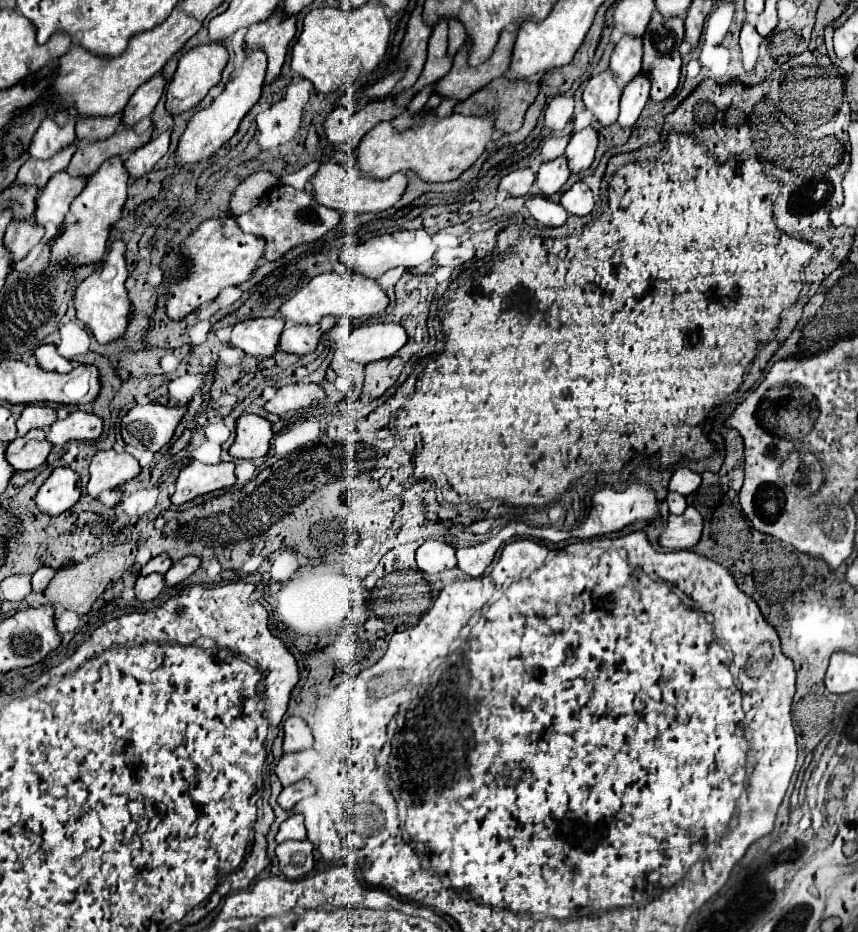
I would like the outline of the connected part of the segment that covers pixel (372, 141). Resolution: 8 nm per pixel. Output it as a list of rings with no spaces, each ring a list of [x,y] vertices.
[[[420,111],[412,127],[402,133],[394,131],[392,121],[378,123],[354,151],[354,165],[360,169],[362,177],[372,177],[378,181],[388,179],[394,173],[414,171],[416,177],[426,183],[448,183],[474,165],[492,139],[492,133],[494,119],[490,115],[466,117],[454,113],[446,119],[436,119],[432,111]]]

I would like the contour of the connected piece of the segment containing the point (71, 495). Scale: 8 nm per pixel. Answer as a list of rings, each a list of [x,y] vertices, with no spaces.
[[[56,467],[42,483],[36,495],[40,511],[48,515],[60,515],[68,511],[80,497],[80,477],[70,467]]]

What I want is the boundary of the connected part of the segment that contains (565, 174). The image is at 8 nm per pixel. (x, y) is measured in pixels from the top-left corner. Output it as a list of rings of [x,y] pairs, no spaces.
[[[560,155],[552,161],[542,163],[536,179],[536,191],[542,195],[554,195],[568,181],[570,173],[572,171],[566,163],[566,155]]]

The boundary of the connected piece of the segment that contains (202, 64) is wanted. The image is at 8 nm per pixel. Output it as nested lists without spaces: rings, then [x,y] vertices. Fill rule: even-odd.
[[[220,43],[198,45],[194,49],[190,49],[188,53],[184,53],[178,61],[178,69],[166,91],[166,109],[170,113],[184,113],[184,111],[192,109],[194,105],[198,105],[202,101],[202,97],[210,91],[210,87],[214,87],[220,81],[220,75],[222,75],[222,69],[226,63],[228,63],[228,51]]]

